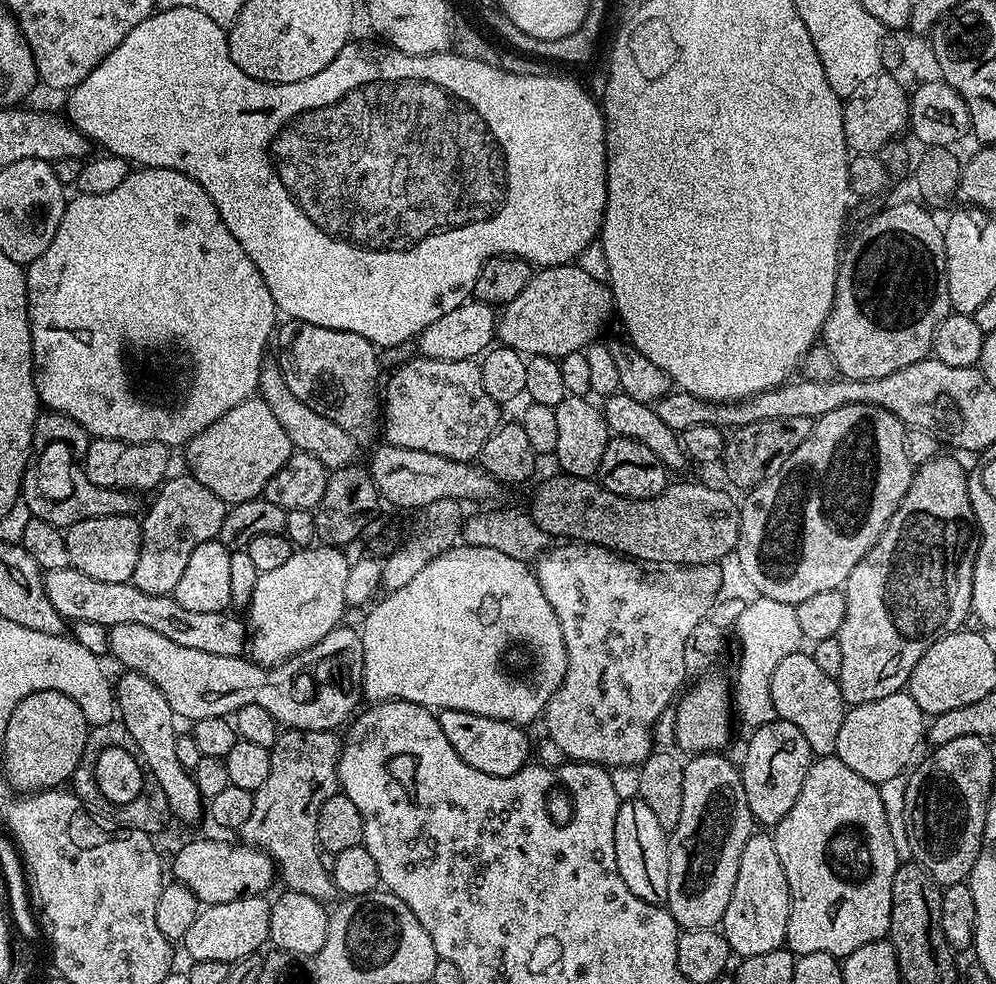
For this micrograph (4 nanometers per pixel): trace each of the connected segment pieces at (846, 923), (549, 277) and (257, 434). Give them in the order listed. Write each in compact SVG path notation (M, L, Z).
M834 754L813 759L806 782L802 782L798 802L790 806L786 818L774 825L774 835L792 899L786 944L796 956L821 952L843 958L858 950L858 946L887 937L898 861L894 838L890 838L890 822L886 822L886 810L882 810L877 785L862 778L862 774L854 774L854 770Z
M579 263L559 264L533 271L522 294L503 305L496 322L495 339L503 347L512 348L528 358L559 358L587 349L599 337L596 335L600 327L613 312L612 289L607 283L590 278Z
M259 398L244 400L234 406L234 410L226 410L218 422L210 422L210 426L188 441L183 449L190 475L202 482L206 490L214 490L228 506L263 497L264 487L282 470L293 451L286 430L282 430L278 418L274 418L274 410Z

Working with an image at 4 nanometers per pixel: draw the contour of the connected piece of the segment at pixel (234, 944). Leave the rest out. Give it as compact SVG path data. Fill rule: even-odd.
M263 895L243 896L242 898L234 898L234 902L222 902L221 904L210 904L201 907L200 913L194 918L194 923L190 926L190 930L186 930L182 947L188 951L189 961L195 962L226 962L233 965L237 960L246 958L247 956L257 955L263 944L269 943L268 935L270 934L270 910L271 903Z

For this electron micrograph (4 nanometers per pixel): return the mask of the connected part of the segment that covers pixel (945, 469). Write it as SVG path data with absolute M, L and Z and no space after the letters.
M937 455L935 460L921 464L915 469L910 490L906 494L906 498L902 498L894 518L888 523L886 530L880 535L876 545L864 555L862 562L858 562L858 566L854 568L847 584L842 589L846 598L846 618L842 622L838 637L842 646L842 674L838 677L838 683L845 705L851 706L853 704L874 702L878 698L886 698L886 694L901 691L907 685L914 666L918 666L918 658L922 658L924 651L934 642L946 638L946 634L961 631L965 627L964 619L971 615L974 566L976 565L978 544L976 541L973 504L969 498L969 477L967 470L965 472L963 466L956 459L944 455Z

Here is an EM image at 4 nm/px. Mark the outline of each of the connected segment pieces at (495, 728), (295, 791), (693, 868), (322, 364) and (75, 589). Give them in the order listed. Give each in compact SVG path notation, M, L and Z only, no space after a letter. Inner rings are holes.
M449 708L443 709L439 717L446 742L454 746L454 754L458 754L466 766L474 766L474 770L482 770L482 774L491 776L512 776L529 763L528 736L524 733L527 731L521 725Z
M297 728L281 731L270 750L270 775L254 793L254 811L246 826L238 829L243 843L260 848L276 864L279 879L284 879L283 887L287 891L310 894L310 898L321 902L337 895L331 871L320 865L322 852L316 842L318 810L322 810L322 802L338 792L336 767L342 740L336 735L335 731Z
M724 754L693 755L684 766L682 818L678 818L678 826L671 829L668 842L666 907L681 929L716 928L723 921L726 906L730 906L730 894L734 894L734 882L738 878L738 862L742 858L742 846L746 846L753 831L752 811L746 802L746 790L742 786L739 767Z
M288 318L274 333L274 352L275 348L280 355L278 367L282 378L286 378L286 386L290 386L290 394L294 394L298 402L306 402L306 406L322 414L322 418L330 418L334 426L342 426L346 434L356 439L357 445L364 446L378 436L382 428L382 396L378 391L382 384L382 376L380 380L382 367L378 359L377 345L362 338L362 334L346 330L330 330L326 326L314 326L305 320Z
M66 567L62 570L50 570L43 573L46 598L54 605L54 610L68 622L98 622L106 627L122 626L122 622L130 622L134 626L147 626L162 634L162 638L170 638L170 642L178 642L178 646L190 646L190 650L206 650L206 654L222 654L223 656L244 656L246 640L240 636L232 636L240 628L234 617L224 612L203 612L202 610L186 610L177 602L175 595L155 596L142 594L132 583L98 582L98 578L90 578L90 574L82 574L82 570Z

